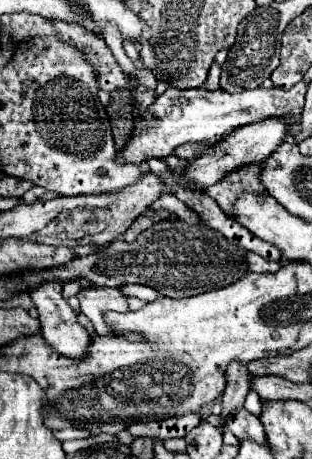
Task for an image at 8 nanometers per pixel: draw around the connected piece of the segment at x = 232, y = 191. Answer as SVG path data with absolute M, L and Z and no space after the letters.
M249 164L239 168L233 174L227 174L219 184L207 188L207 194L221 206L221 210L225 214L233 214L233 202L243 194L243 192L257 192L257 194L265 194L267 190L263 188L263 184L259 182L259 170L261 164Z

